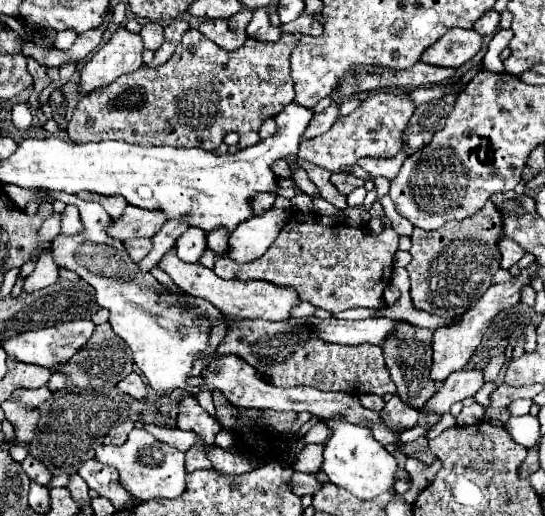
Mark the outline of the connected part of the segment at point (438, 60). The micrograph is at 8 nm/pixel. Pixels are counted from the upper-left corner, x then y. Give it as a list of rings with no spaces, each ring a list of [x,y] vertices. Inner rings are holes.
[[[452,28],[436,44],[426,48],[420,60],[432,66],[460,68],[470,58],[474,58],[480,52],[480,48],[482,48],[482,36],[478,36],[476,30]]]

